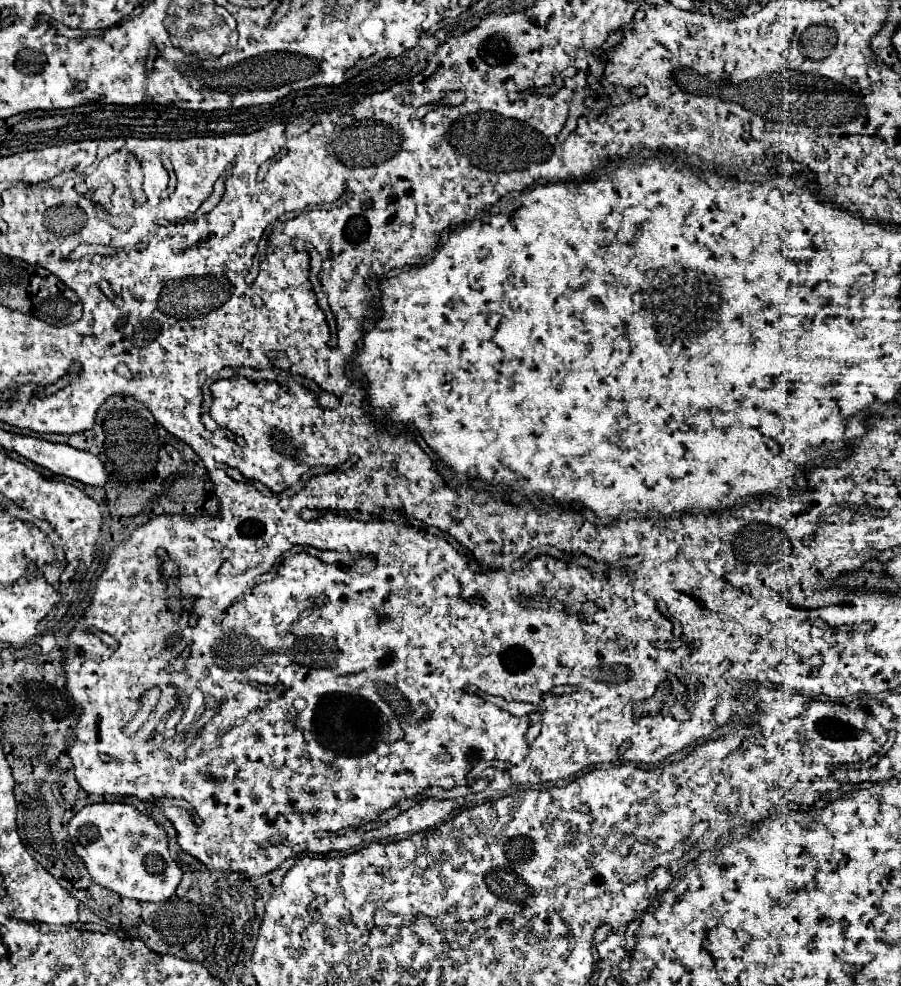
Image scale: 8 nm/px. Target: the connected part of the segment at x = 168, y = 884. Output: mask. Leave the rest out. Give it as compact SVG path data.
M94 803L82 807L70 819L68 833L72 835L74 849L84 859L86 869L96 883L136 901L166 901L174 895L182 879L182 869L170 857L170 852L177 854L183 850L178 845L175 828L162 809L155 807L151 817L159 825L146 815L140 815L132 805Z

